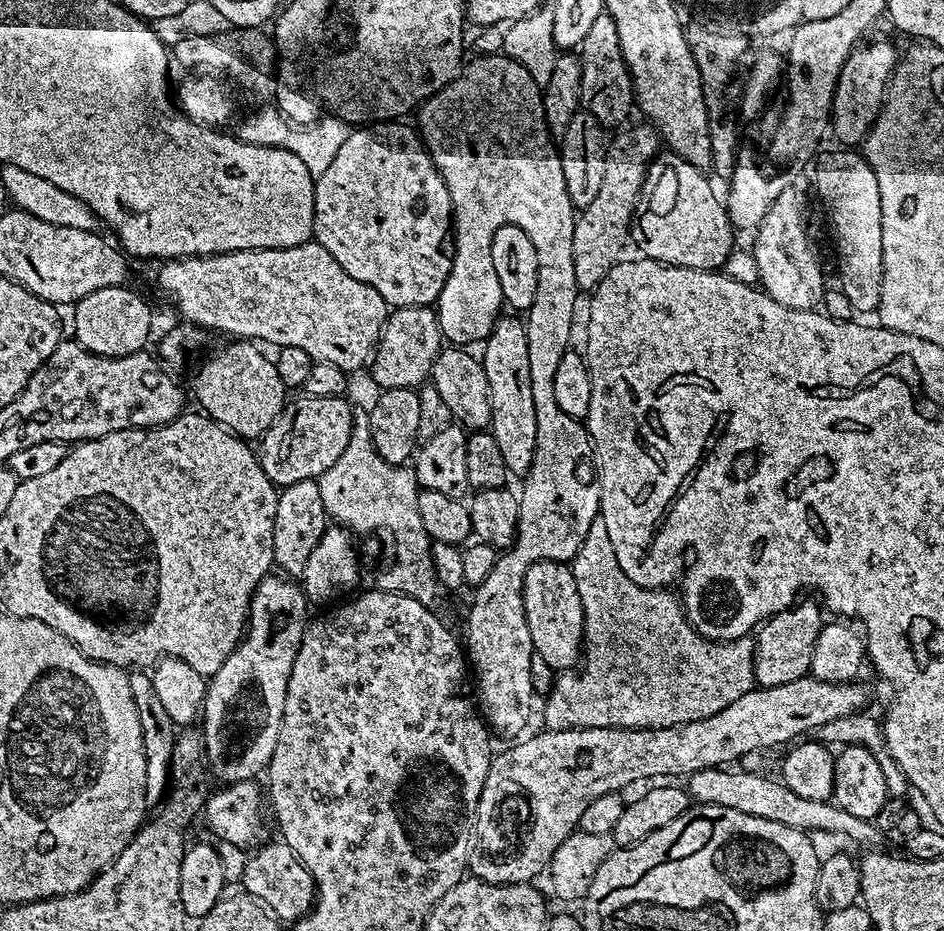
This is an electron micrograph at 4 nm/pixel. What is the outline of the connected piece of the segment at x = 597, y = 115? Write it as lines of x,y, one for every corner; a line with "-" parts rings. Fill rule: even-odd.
602,15
590,25
590,31
581,42
578,55
582,66
581,109
594,117
605,129
619,129
624,119
634,112
632,75
622,58
622,46
618,42
618,30
614,18

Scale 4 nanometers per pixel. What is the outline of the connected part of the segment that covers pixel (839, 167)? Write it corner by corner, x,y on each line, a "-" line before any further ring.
844,146
837,149
837,152
824,150
817,155
811,169
812,180
816,183
816,196
828,215
832,240
836,243
836,268
840,271
838,287
846,294
846,298
850,298
853,313
875,313
880,306
884,273
878,180
867,159
859,151

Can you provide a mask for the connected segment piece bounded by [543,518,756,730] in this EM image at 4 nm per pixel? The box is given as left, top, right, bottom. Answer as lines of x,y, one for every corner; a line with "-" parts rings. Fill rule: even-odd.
604,520
590,522
590,530
570,567
584,607
582,667
557,675
560,677
544,704
545,729
673,728
675,724
710,718
710,714
726,710
730,702
752,691
756,684
752,657
755,639
751,635
737,640
708,640
699,636
684,615
683,603
675,591
643,588
630,582
622,566
618,566
618,558
614,558
614,545
610,543
610,534
606,534

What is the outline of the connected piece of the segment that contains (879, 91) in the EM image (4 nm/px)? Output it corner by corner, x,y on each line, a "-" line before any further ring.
876,40
873,44
861,43
852,49
851,54
846,58
846,62
840,71
840,77
834,90
832,99
832,119
830,121
831,135
836,135
840,139
839,143
844,146
856,146
867,137
868,129
871,128
873,120
876,119
886,95
886,85
892,79
898,63
898,52
892,44
887,44
884,40

